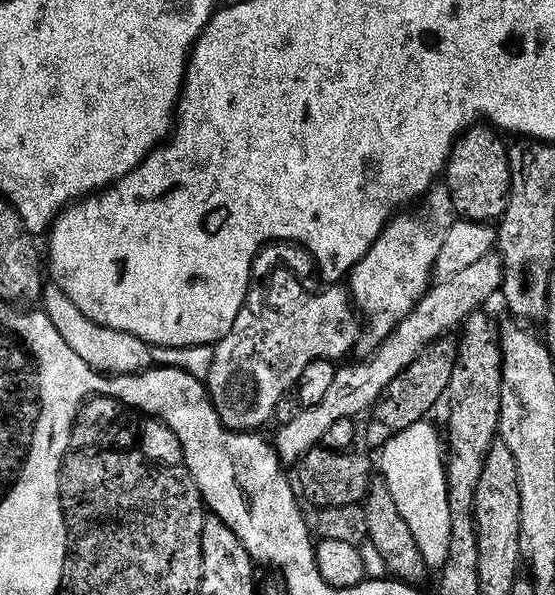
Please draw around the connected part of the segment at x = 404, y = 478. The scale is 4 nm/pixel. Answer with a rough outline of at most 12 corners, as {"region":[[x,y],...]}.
{"region":[[431,421],[384,445],[381,477],[429,569],[449,561],[445,443]]}

